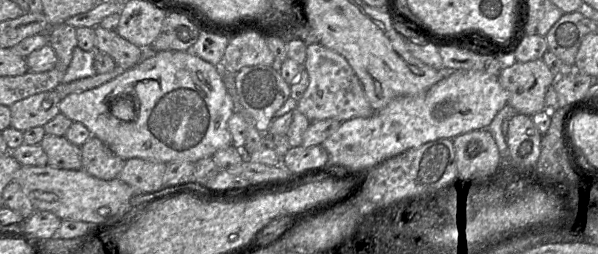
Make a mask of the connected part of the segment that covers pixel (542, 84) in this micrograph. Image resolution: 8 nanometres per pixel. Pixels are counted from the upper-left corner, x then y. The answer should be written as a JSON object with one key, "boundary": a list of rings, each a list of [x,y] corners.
{"boundary":[[[542,58],[516,62],[499,74],[499,83],[507,92],[507,104],[516,112],[532,116],[546,109],[545,93],[557,76]]]}

